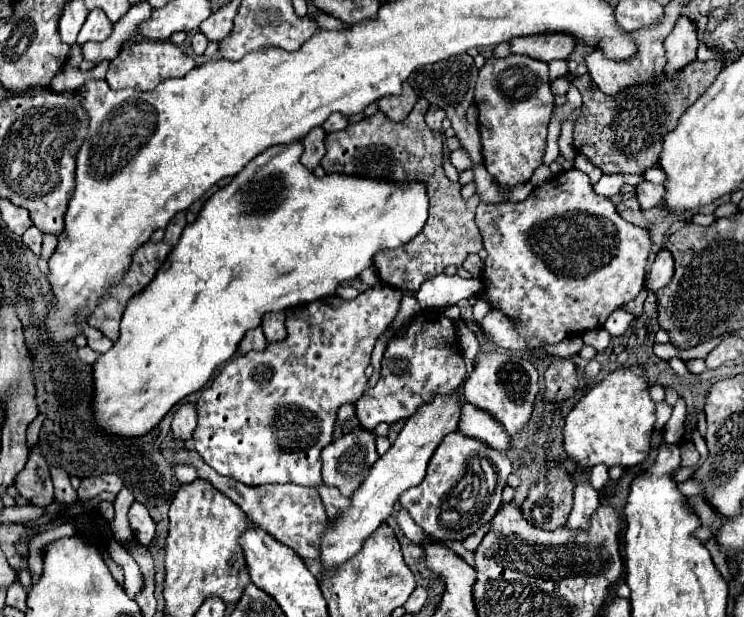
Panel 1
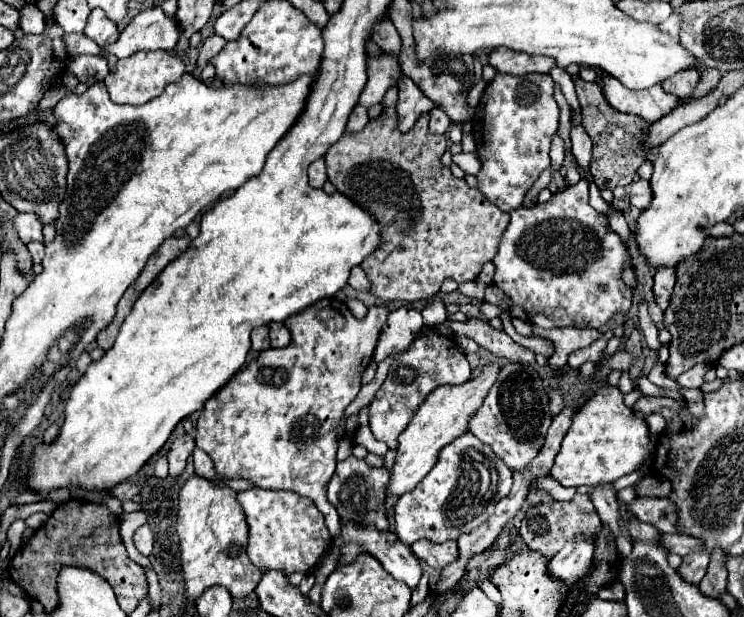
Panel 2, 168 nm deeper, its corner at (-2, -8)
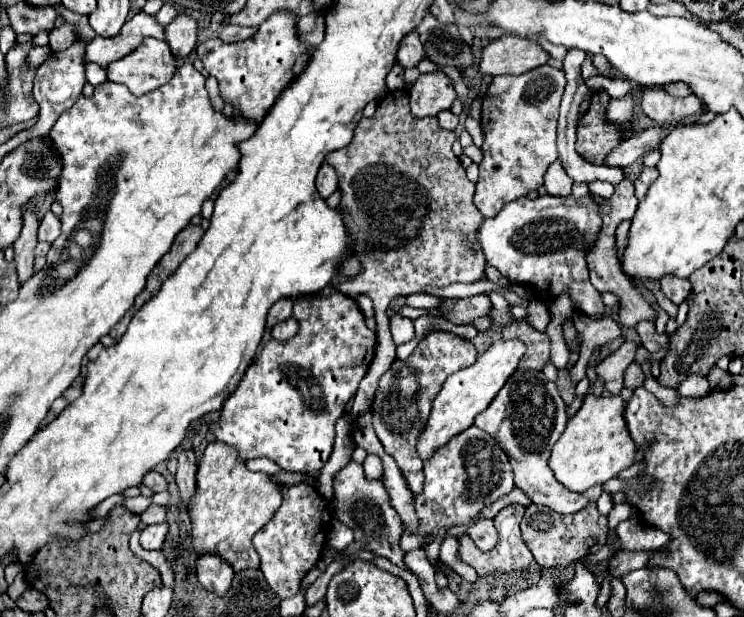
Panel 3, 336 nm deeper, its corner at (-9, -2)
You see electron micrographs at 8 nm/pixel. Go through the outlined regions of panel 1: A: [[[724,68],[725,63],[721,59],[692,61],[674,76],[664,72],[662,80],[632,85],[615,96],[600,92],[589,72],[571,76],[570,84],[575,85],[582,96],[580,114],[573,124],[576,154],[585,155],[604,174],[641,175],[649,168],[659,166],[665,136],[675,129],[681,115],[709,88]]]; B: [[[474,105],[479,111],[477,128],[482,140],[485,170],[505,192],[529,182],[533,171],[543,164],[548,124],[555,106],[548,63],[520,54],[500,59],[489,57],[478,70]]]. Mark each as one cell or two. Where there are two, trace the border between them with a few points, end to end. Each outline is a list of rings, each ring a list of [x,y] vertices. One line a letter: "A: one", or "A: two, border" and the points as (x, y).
A: one
B: one

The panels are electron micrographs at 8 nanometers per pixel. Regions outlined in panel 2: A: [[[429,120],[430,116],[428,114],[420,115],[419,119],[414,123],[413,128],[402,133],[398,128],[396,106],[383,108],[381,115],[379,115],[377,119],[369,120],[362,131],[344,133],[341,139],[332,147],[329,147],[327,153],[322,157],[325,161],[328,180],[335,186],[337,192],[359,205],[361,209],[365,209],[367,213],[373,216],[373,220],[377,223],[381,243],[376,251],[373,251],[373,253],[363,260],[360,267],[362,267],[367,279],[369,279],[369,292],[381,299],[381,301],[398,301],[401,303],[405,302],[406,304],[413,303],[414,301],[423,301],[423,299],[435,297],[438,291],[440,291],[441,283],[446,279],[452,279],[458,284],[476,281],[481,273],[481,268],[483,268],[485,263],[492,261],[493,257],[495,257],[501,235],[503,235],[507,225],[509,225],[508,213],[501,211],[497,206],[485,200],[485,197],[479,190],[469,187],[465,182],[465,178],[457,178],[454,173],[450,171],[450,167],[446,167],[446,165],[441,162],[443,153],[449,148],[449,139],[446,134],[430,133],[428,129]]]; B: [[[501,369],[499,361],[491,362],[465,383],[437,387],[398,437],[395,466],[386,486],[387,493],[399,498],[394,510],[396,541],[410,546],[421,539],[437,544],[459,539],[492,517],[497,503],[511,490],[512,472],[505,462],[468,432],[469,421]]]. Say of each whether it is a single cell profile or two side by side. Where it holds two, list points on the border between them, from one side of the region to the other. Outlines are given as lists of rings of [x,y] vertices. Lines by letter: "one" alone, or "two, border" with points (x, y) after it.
A: one
B: two, border (468, 432), (449, 442), (438, 453), (434, 464), (420, 481), (398, 497)

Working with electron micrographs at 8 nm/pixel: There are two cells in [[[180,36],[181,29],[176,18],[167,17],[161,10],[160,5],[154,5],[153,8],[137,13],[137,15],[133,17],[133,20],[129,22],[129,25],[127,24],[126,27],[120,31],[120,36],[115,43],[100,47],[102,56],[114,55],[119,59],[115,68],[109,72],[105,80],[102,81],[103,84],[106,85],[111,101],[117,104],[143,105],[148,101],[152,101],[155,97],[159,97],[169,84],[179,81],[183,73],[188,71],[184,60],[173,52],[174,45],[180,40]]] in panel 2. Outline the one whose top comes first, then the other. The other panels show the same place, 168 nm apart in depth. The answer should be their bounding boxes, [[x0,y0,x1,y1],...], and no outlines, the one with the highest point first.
[[100,5,181,59],[103,50,188,106]]

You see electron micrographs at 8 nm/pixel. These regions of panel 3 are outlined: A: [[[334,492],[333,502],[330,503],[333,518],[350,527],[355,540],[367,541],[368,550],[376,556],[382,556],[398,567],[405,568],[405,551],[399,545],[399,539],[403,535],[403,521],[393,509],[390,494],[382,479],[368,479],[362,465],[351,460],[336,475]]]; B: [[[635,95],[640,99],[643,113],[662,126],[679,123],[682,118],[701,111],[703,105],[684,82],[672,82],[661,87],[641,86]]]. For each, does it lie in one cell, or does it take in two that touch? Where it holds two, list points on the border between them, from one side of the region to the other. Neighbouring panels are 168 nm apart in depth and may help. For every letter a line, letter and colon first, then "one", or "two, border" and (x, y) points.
A: one
B: two, border (664, 86), (673, 96), (691, 94)

